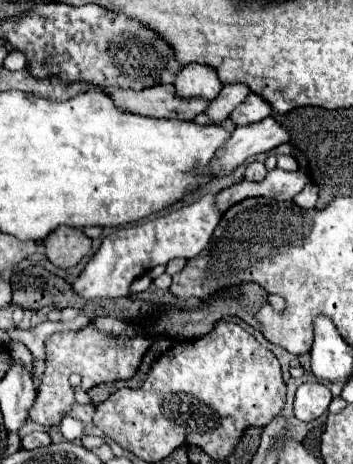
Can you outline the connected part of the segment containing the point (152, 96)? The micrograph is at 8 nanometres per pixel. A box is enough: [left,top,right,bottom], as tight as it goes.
[106,85,208,121]

